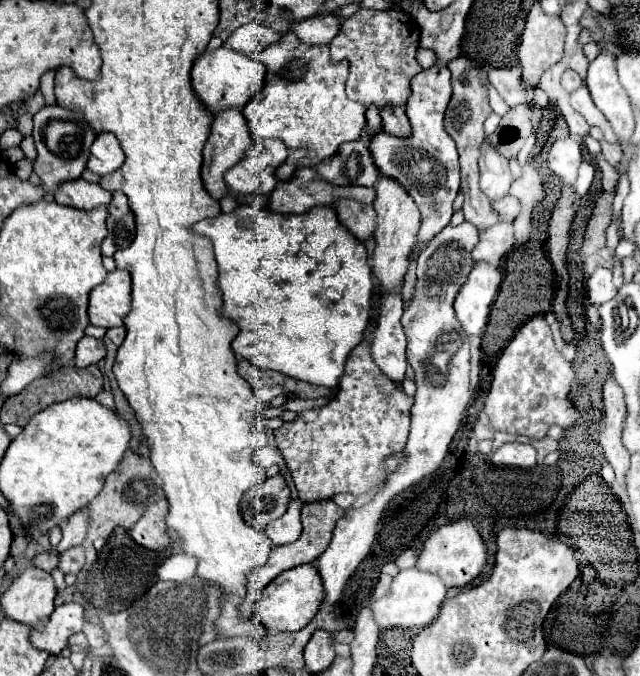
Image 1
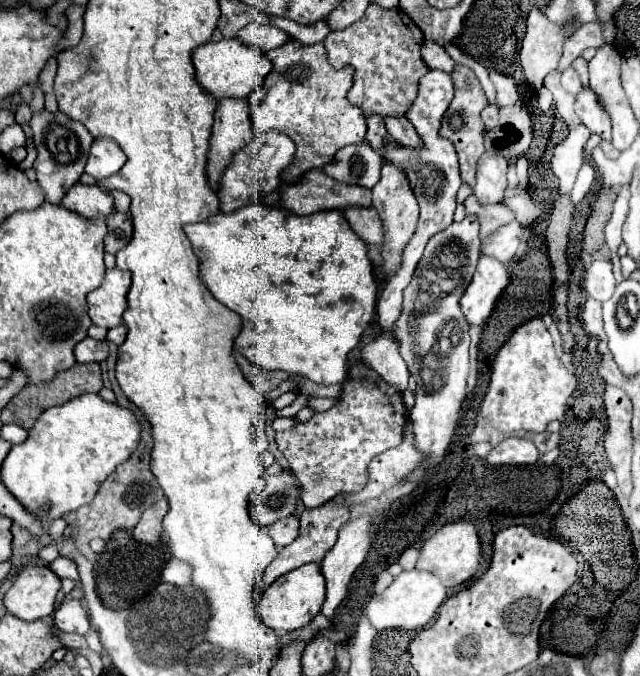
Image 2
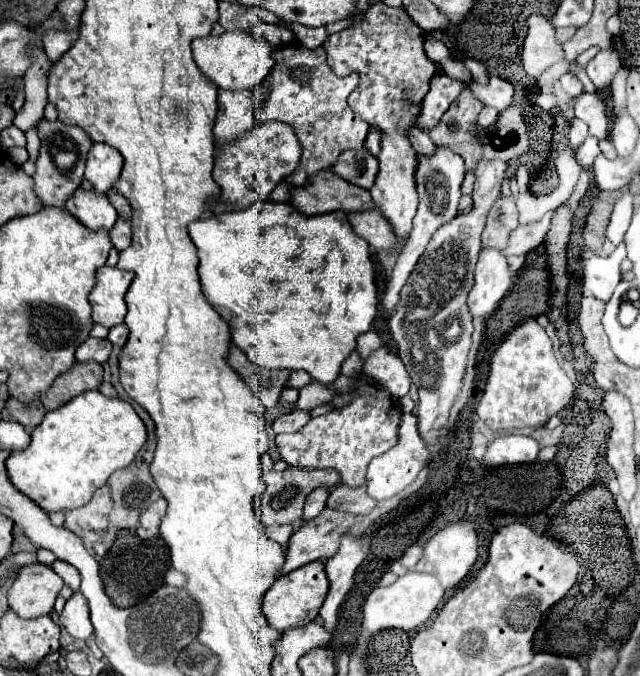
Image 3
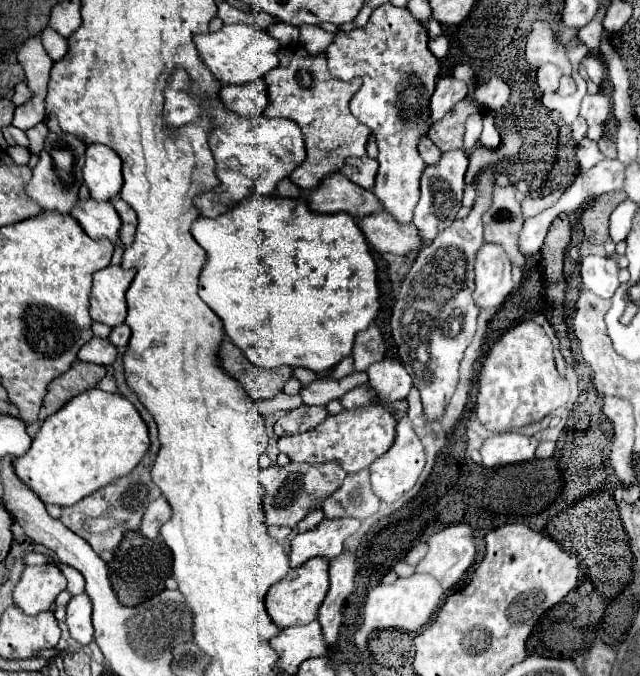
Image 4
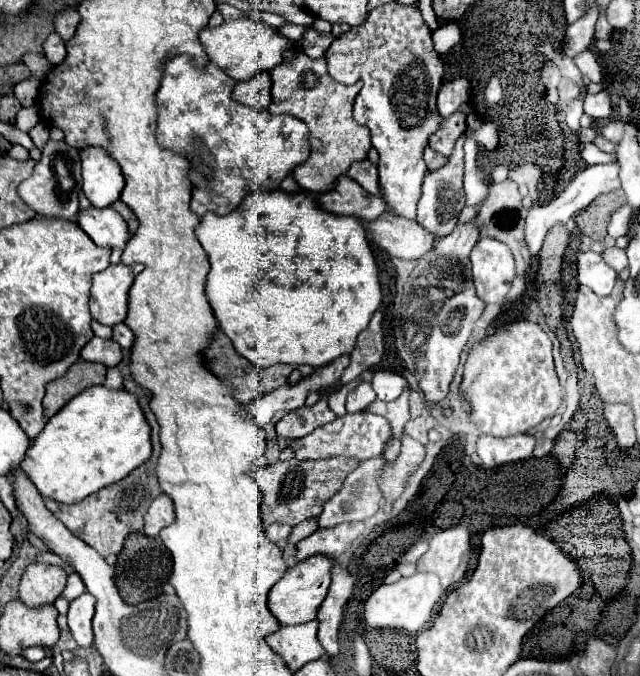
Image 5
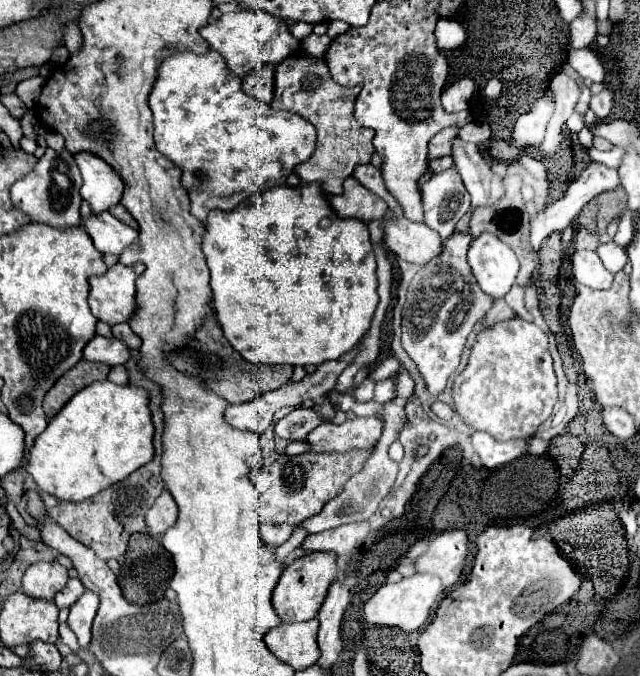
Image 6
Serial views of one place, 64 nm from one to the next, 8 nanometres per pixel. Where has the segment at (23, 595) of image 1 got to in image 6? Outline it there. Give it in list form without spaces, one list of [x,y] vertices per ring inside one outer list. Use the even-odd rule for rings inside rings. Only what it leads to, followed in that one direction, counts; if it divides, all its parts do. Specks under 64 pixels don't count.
[[[36,562],[22,576],[22,592],[30,598],[54,600],[68,582],[68,570],[58,562]]]

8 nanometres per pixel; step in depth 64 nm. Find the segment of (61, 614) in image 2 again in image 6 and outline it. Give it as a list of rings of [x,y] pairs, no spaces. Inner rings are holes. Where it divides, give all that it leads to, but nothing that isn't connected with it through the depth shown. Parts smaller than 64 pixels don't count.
[[[86,590],[70,608],[70,616],[68,616],[68,626],[72,628],[72,632],[78,638],[78,644],[82,648],[86,648],[90,644],[90,628],[92,628],[92,620],[96,616],[98,610],[98,596],[90,590]]]

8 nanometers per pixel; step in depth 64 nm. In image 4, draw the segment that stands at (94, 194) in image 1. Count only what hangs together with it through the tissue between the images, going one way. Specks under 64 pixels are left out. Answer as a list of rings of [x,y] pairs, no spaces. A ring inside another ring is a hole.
[[[94,198],[78,200],[74,204],[74,212],[70,214],[90,238],[108,238],[112,244],[120,244],[118,232],[122,222],[110,202],[94,202]]]

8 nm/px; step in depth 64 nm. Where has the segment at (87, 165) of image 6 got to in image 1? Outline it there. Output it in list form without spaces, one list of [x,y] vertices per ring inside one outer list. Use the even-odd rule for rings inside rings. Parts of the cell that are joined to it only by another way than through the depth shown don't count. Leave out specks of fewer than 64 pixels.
[[[102,132],[90,148],[88,168],[100,176],[118,170],[124,164],[124,152],[112,132]]]

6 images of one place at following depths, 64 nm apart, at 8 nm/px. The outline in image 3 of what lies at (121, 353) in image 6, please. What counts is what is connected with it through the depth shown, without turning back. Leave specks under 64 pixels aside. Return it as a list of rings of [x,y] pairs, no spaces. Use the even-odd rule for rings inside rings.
[[[88,338],[86,342],[82,342],[82,346],[78,346],[76,350],[76,360],[78,362],[98,362],[104,364],[110,356],[112,344],[108,340],[98,340],[98,338]]]

